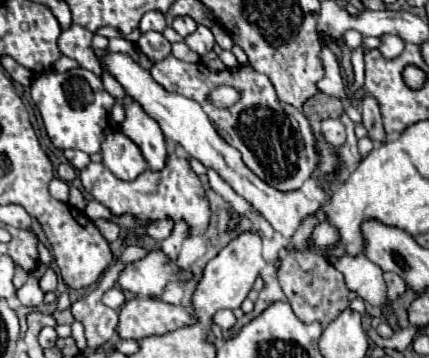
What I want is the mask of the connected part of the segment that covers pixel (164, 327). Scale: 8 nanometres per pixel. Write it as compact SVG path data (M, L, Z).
M134 298L120 308L118 316L122 338L158 336L190 324L190 314L182 306L164 304L154 298Z

